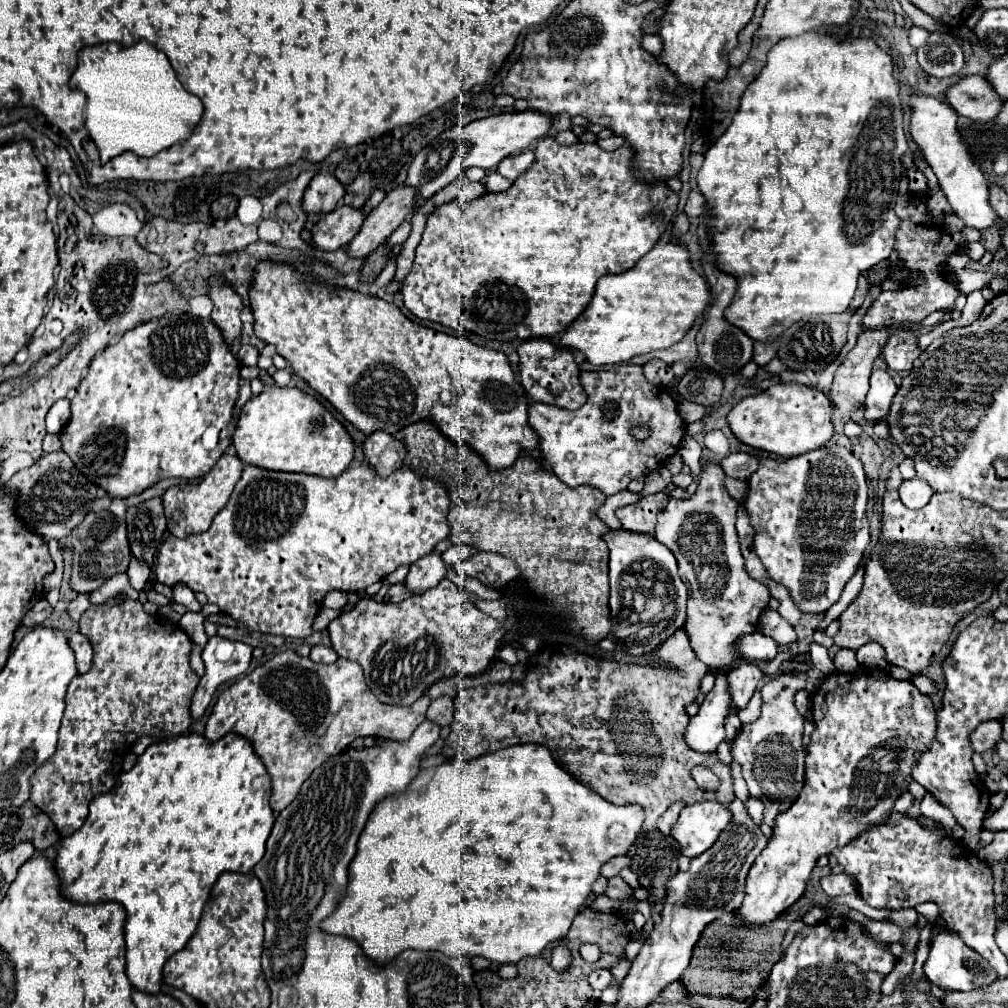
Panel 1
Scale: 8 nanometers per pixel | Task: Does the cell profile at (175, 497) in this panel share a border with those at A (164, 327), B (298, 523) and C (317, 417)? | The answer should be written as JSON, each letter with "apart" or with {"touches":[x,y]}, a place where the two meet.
{"A":{"touches":[213,465]},"B":{"touches":[214,516]},"C":{"touches":[240,459]}}

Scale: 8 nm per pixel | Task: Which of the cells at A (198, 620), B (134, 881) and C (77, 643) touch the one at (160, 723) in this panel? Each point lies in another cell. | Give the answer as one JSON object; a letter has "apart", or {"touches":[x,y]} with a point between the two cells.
{"A":{"touches":[185,633]},"B":{"touches":[88,806]},"C":{"touches":[92,652]}}

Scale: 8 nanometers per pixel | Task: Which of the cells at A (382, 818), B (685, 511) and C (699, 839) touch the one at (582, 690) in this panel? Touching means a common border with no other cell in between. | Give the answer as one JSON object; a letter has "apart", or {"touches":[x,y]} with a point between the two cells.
{"A":{"touches":[561,768]},"B":{"touches":[694,651]},"C":{"touches":[707,800]}}

